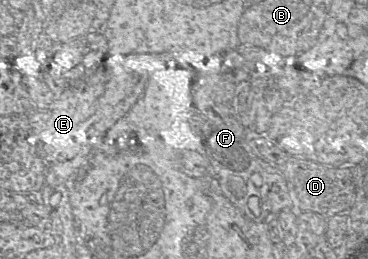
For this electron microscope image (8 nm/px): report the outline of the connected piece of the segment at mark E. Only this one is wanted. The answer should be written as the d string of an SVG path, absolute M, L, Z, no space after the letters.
M136 53L129 55L108 56L104 63L81 85L72 89L64 89L59 98L47 108L27 115L28 122L36 141L38 155L45 163L45 184L57 187L72 177L100 147L107 131L128 111L144 94L148 82L154 72L175 69L178 64L169 53Z

